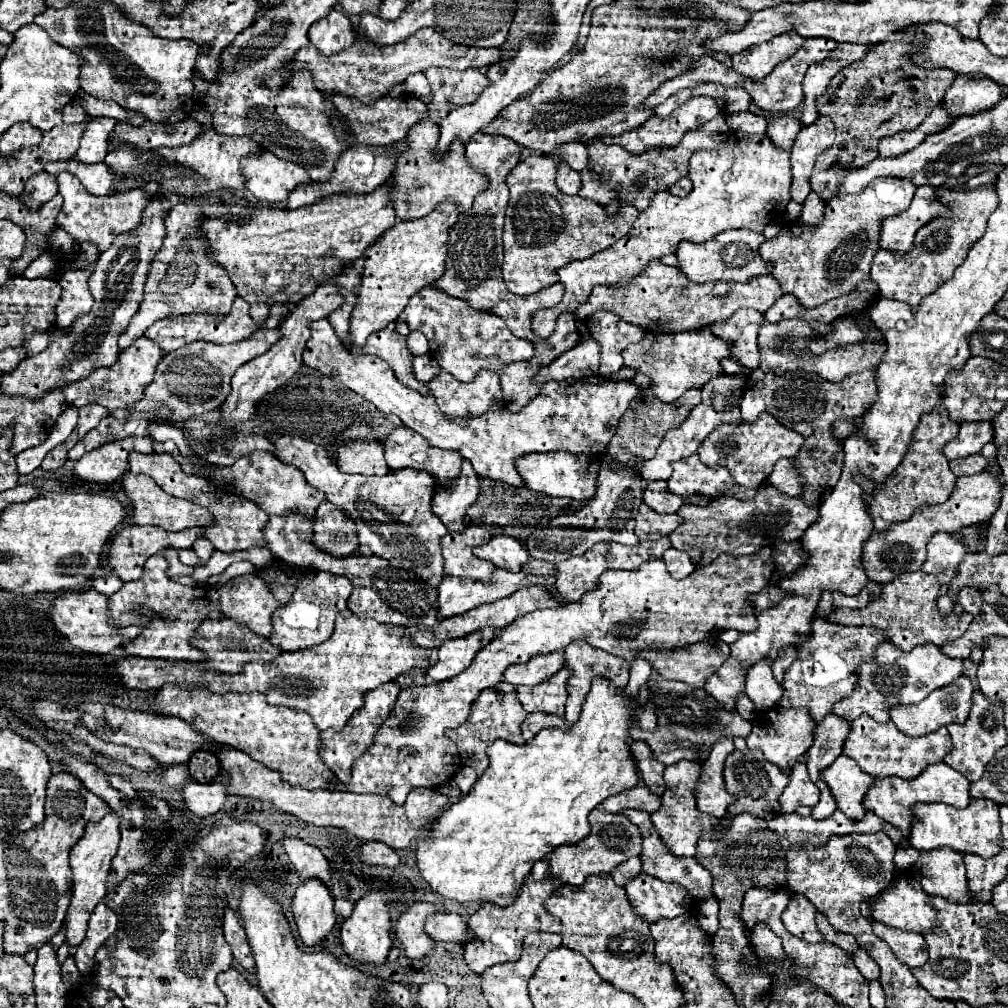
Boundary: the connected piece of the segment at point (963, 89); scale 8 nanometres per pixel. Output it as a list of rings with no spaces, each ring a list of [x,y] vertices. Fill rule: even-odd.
[[[956,77],[942,99],[952,119],[994,109],[1002,99],[1002,87],[988,77]]]

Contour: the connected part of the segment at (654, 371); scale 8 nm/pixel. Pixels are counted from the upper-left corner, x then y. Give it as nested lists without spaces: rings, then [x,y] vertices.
[[[708,327],[682,333],[646,333],[642,341],[622,351],[624,365],[650,377],[648,391],[652,391],[664,403],[676,401],[688,389],[702,389],[712,377],[724,373],[722,359],[732,359],[732,343],[716,337]]]

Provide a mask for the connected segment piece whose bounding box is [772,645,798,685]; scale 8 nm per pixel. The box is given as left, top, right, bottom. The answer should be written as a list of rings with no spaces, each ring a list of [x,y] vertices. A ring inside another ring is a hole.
[[[788,645],[786,649],[782,649],[778,653],[778,659],[774,661],[772,665],[772,673],[774,673],[774,679],[782,685],[784,683],[784,673],[786,669],[792,665],[792,661],[798,657],[798,647],[796,645]]]

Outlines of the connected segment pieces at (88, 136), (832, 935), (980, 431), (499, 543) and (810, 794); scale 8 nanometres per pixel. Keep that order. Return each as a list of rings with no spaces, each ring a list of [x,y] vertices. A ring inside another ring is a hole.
[[[94,117],[80,139],[80,149],[76,153],[76,159],[80,159],[82,163],[102,161],[108,153],[106,141],[112,135],[112,131],[116,129],[116,125],[118,125],[118,121]]]
[[[818,913],[816,915],[818,919],[818,929],[824,933],[824,937],[826,937],[826,941],[828,943],[832,943],[832,945],[836,945],[836,947],[840,947],[840,949],[844,949],[846,953],[854,953],[856,949],[858,949],[858,945],[856,945],[856,941],[854,941],[854,937],[852,935],[846,935],[846,933],[840,933],[840,931],[836,931],[832,925],[830,925],[830,921],[826,919],[826,915],[824,913]]]
[[[974,421],[960,425],[956,439],[944,445],[944,455],[950,457],[966,457],[972,453],[980,453],[980,449],[992,441],[992,423],[990,421]]]
[[[494,535],[490,543],[476,547],[474,553],[476,557],[486,559],[506,571],[520,571],[520,567],[530,559],[528,549],[518,539],[508,535]]]
[[[796,763],[790,771],[790,783],[780,797],[782,813],[794,813],[796,807],[814,807],[820,801],[820,789],[810,781],[806,763]]]

